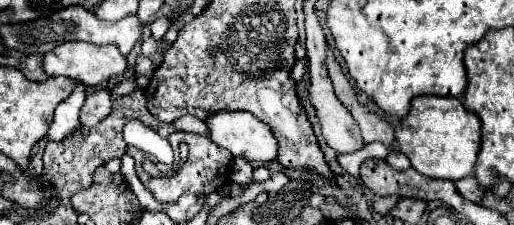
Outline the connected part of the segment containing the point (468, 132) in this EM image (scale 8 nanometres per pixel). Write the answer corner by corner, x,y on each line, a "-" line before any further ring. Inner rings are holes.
417,96
407,118
395,128
395,146
423,176
455,182
473,174
481,146
481,120
463,106
461,98

